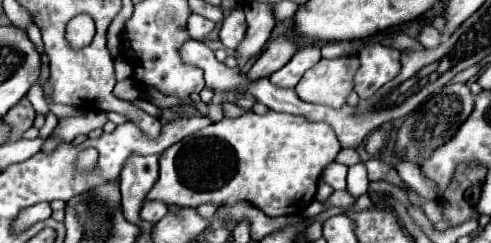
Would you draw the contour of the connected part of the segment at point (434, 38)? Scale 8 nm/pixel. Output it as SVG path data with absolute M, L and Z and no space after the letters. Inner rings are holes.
M425 26L419 34L419 42L425 46L425 48L437 48L441 44L441 34L439 30L435 30L433 26Z

